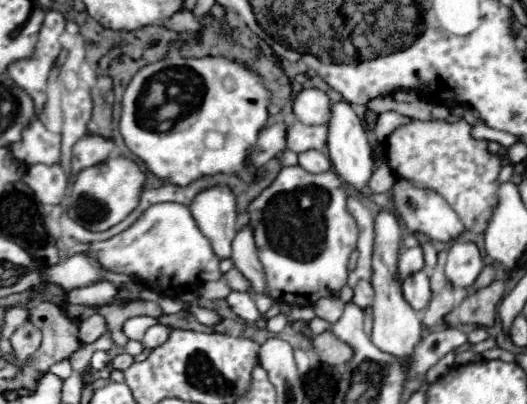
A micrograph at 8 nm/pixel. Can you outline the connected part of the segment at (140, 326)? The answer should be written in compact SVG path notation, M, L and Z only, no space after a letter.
M132 317L132 319L128 319L128 339L142 341L146 329L156 325L156 323L158 323L158 319L154 319L154 317Z

